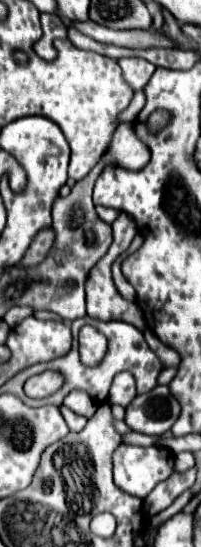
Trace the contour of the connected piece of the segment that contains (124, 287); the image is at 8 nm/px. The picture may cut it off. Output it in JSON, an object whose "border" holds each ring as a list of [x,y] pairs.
{"border":[[[122,255],[118,257],[118,261],[114,261],[114,267],[112,267],[112,279],[114,279],[114,285],[118,287],[118,293],[120,293],[124,299],[134,301],[136,291],[134,291],[134,287],[124,279],[124,275],[122,275],[122,271],[120,271],[120,263],[122,263]]]}

